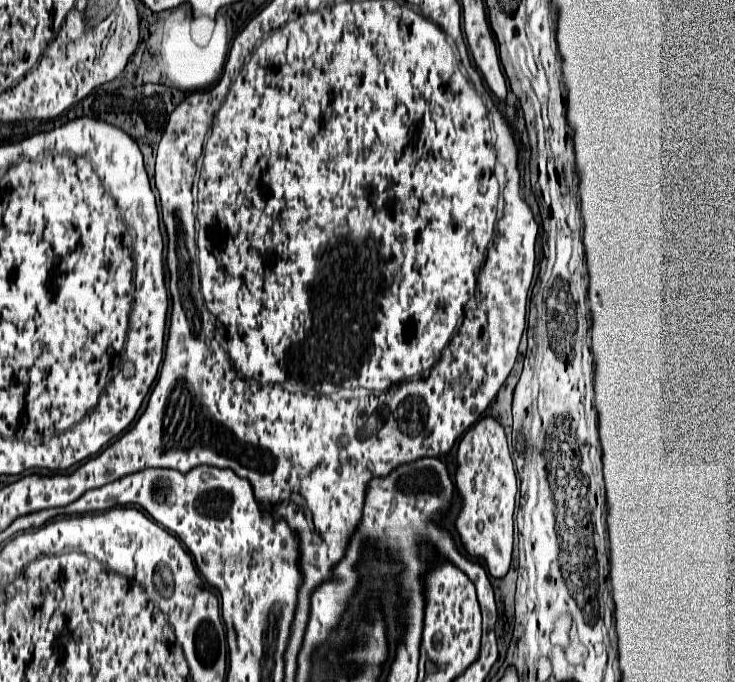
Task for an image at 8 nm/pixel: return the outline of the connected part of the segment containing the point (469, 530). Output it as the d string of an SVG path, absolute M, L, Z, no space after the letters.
M486 416L480 422L476 422L460 440L458 444L458 454L456 454L456 474L454 474L454 484L456 490L460 494L462 500L462 508L460 514L454 522L456 532L466 548L466 552L470 556L482 558L486 562L486 568L490 572L492 578L504 578L510 570L510 562L512 562L512 524L514 524L514 512L516 507L516 495L518 494L518 482L516 482L516 470L508 452L508 442L506 442L506 434L502 424L492 418Z

